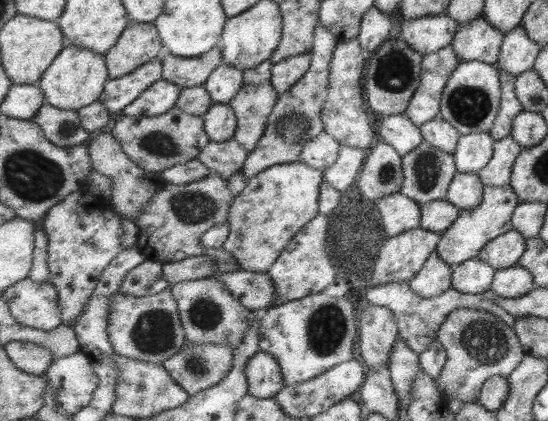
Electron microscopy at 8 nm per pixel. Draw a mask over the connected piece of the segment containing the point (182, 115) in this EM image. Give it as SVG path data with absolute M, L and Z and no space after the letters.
M177 105L166 114L156 116L139 118L123 115L116 121L111 132L135 163L152 172L162 172L195 159L212 142L206 132L204 116L187 113Z

